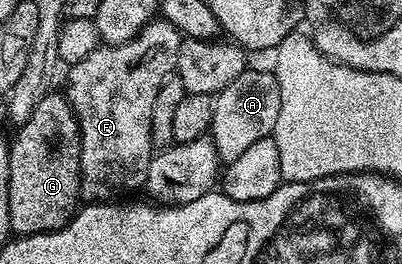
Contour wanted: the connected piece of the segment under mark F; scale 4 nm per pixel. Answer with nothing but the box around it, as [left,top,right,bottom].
[64,17,183,203]

